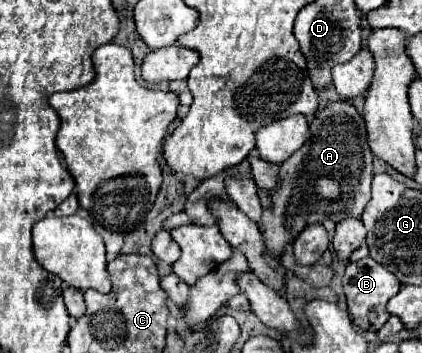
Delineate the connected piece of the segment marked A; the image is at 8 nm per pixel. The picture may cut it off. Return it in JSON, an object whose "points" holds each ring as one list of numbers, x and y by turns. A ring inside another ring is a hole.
{"points":[[344,99,330,103,310,125,310,139,280,167,280,187,270,193,274,207,264,209,264,239,268,251,278,259,286,243,298,237,298,233,312,225,322,223,326,217,340,223,348,217,360,219,364,207,370,201,372,183,372,159,366,125,362,115]]}

